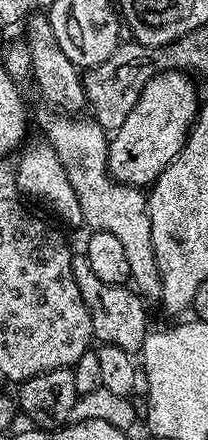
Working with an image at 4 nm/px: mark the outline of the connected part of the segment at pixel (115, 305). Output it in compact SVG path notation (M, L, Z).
M85 255L71 258L73 279L77 279L77 291L81 291L81 299L89 311L91 332L96 342L113 347L121 347L126 353L138 354L143 348L149 332L147 326L147 309L144 298L134 288L127 285L110 285L97 279L93 267L89 267L89 259Z

